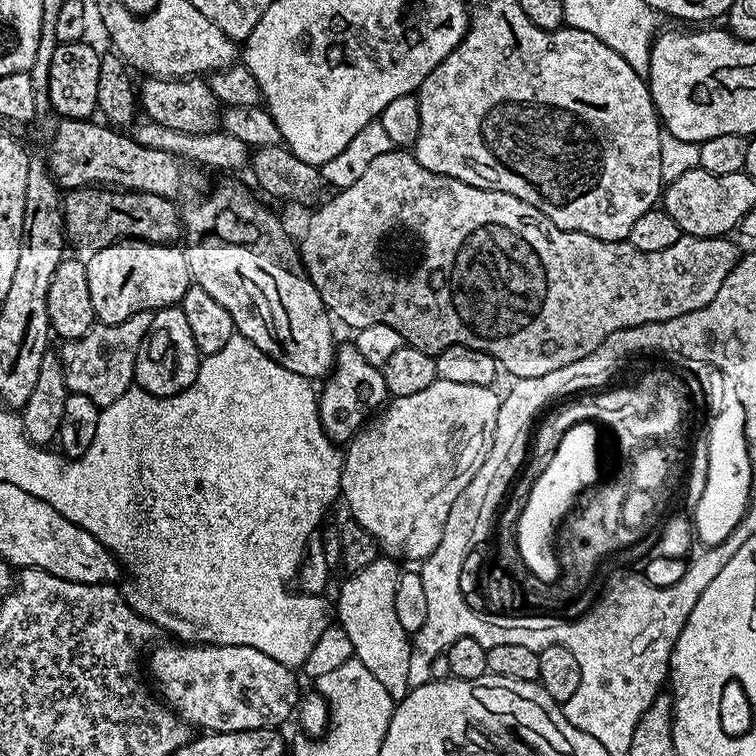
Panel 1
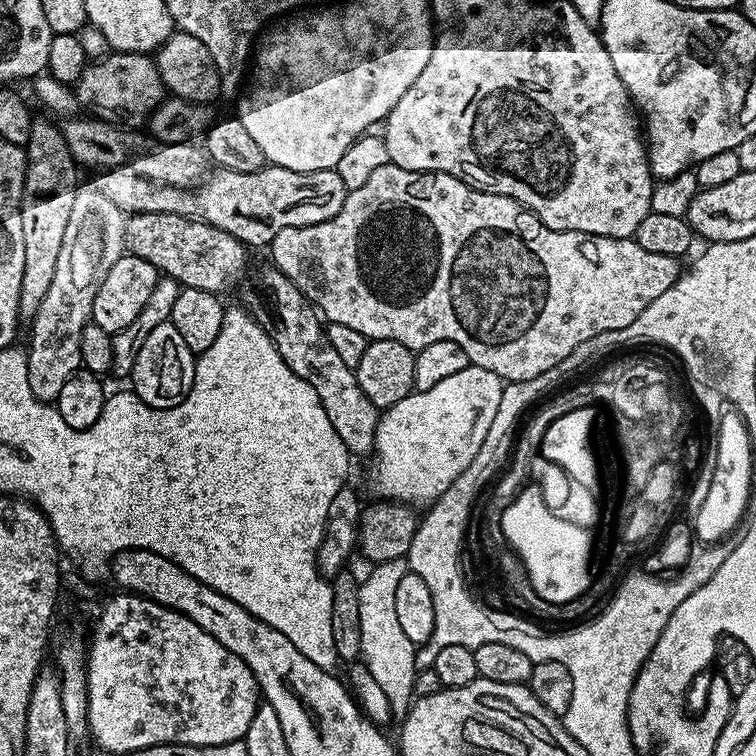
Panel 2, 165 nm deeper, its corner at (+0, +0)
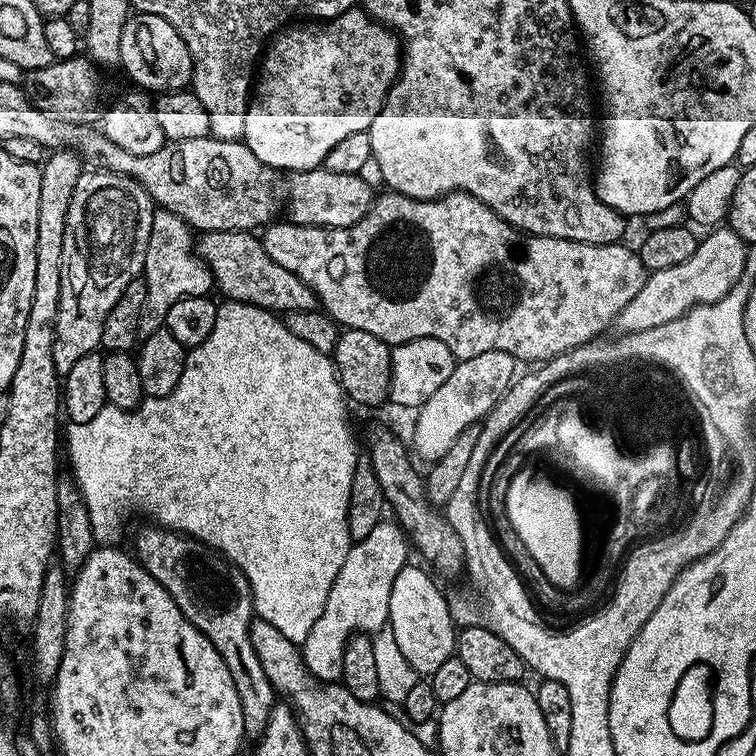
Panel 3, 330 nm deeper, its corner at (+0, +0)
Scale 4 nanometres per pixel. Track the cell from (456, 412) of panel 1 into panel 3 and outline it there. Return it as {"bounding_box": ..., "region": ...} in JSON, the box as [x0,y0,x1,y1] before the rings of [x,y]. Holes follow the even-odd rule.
{"bounding_box":[412,350,518,462],"region":[[[490,350],[469,360],[457,363],[454,374],[446,378],[446,383],[435,394],[430,394],[426,402],[415,413],[416,425],[412,428],[412,444],[415,455],[425,462],[442,458],[450,446],[458,439],[458,434],[472,424],[480,424],[490,409],[506,394],[508,387],[518,375],[518,362],[502,350]]]}

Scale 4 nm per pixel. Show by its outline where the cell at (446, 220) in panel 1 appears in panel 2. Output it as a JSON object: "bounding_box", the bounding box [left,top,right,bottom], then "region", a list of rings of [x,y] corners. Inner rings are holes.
{"bounding_box":[270,163,682,382],"region":[[[389,163],[379,166],[361,187],[349,191],[342,210],[338,210],[334,218],[314,226],[286,226],[286,230],[278,230],[272,239],[270,251],[274,267],[286,278],[290,278],[294,286],[298,286],[300,293],[328,324],[350,326],[350,330],[358,330],[358,334],[367,336],[369,340],[402,342],[402,346],[413,350],[430,346],[430,342],[458,342],[458,346],[466,350],[471,367],[494,370],[494,374],[506,382],[538,378],[538,374],[558,366],[562,358],[582,346],[582,342],[594,338],[594,334],[606,334],[606,330],[622,330],[630,326],[630,322],[634,322],[634,318],[638,318],[638,314],[642,314],[642,310],[646,310],[654,298],[666,294],[666,290],[670,290],[670,286],[674,286],[674,282],[682,275],[681,261],[677,257],[650,254],[650,250],[642,250],[634,238],[619,240],[581,232],[555,232],[532,212],[522,210],[514,198],[472,188],[450,174],[402,170],[402,166]]]}

